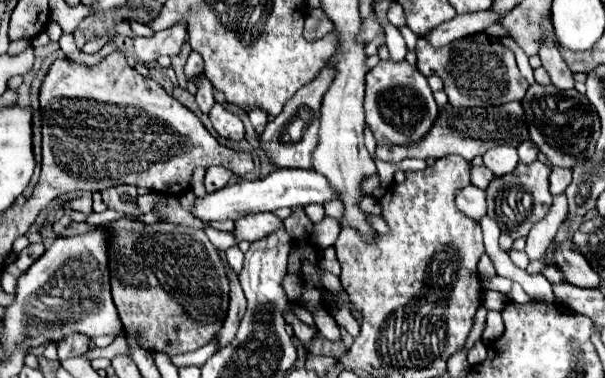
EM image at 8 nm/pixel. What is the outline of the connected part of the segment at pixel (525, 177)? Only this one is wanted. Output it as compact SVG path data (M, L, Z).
M541 161L533 165L519 163L515 171L495 179L487 187L487 215L499 225L501 233L507 233L511 239L527 237L531 227L541 221L549 207L551 207L551 193L549 193L549 173L551 169L545 167Z

